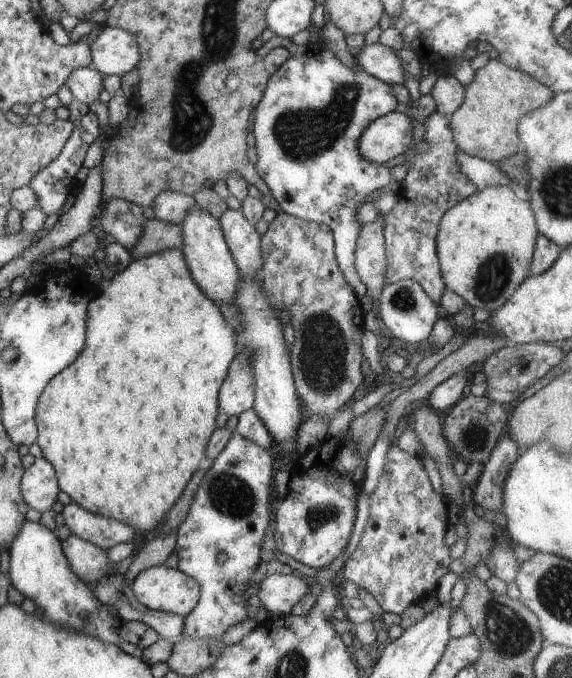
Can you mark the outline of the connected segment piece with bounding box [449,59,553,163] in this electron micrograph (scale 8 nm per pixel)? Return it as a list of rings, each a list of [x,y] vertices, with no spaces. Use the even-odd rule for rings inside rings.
[[[498,59],[489,60],[475,70],[471,82],[463,87],[463,101],[449,116],[449,127],[456,148],[471,157],[494,163],[520,151],[517,122],[523,114],[547,104],[551,93],[526,73],[507,68]]]

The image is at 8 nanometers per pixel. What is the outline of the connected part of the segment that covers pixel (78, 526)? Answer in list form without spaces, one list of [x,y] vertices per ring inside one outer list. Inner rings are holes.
[[[73,502],[60,513],[71,534],[105,551],[118,543],[129,543],[135,534],[129,524],[92,514]]]

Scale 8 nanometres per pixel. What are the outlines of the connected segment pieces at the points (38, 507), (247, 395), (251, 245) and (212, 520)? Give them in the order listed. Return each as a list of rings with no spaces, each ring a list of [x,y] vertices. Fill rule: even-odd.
[[[41,456],[23,470],[19,492],[28,509],[43,513],[52,509],[60,489],[51,464]]]
[[[238,350],[217,394],[218,412],[223,412],[227,417],[238,416],[252,408],[253,402],[253,374],[247,364],[247,356]]]
[[[226,207],[218,220],[238,274],[251,280],[251,276],[255,276],[255,272],[261,269],[263,257],[259,248],[260,235],[239,210]]]
[[[232,432],[227,444],[213,460],[211,467],[199,480],[193,500],[187,508],[183,522],[175,529],[175,547],[173,552],[178,558],[177,567],[180,572],[193,578],[201,595],[198,604],[185,616],[182,636],[193,638],[208,637],[215,639],[225,628],[233,626],[235,622],[246,619],[246,605],[248,598],[241,596],[249,587],[249,578],[260,564],[259,550],[265,530],[269,526],[269,506],[273,491],[273,477],[275,476],[275,453],[273,450],[261,448],[241,434]],[[225,554],[226,559],[218,564],[217,555]]]

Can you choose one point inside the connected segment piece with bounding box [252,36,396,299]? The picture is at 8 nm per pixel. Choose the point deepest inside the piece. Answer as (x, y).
(306, 126)

